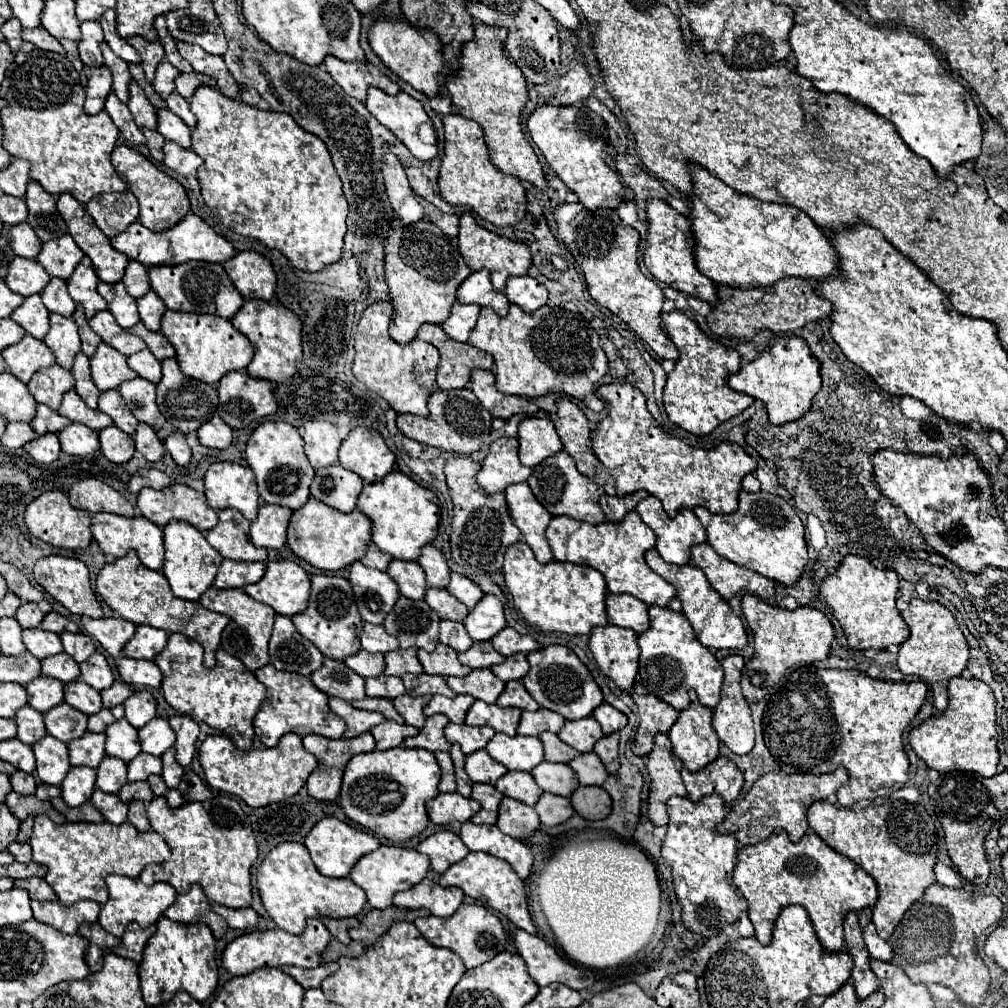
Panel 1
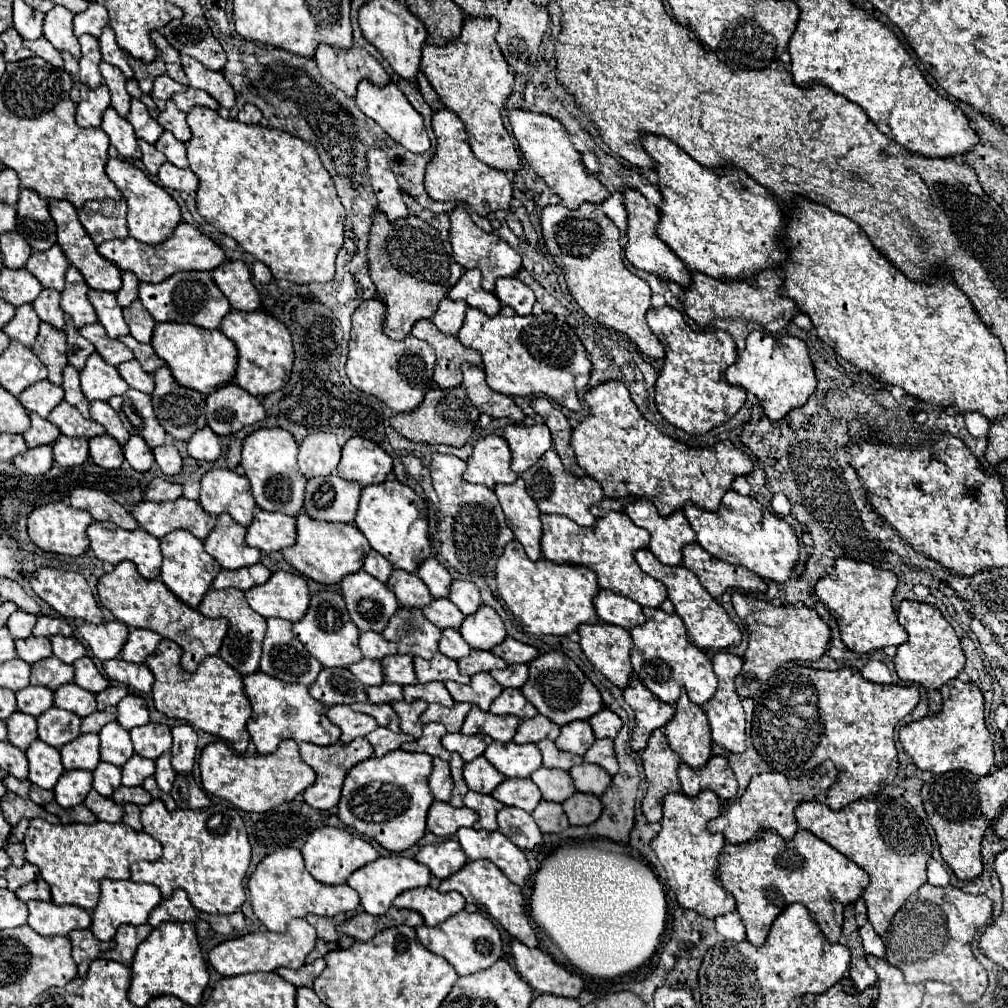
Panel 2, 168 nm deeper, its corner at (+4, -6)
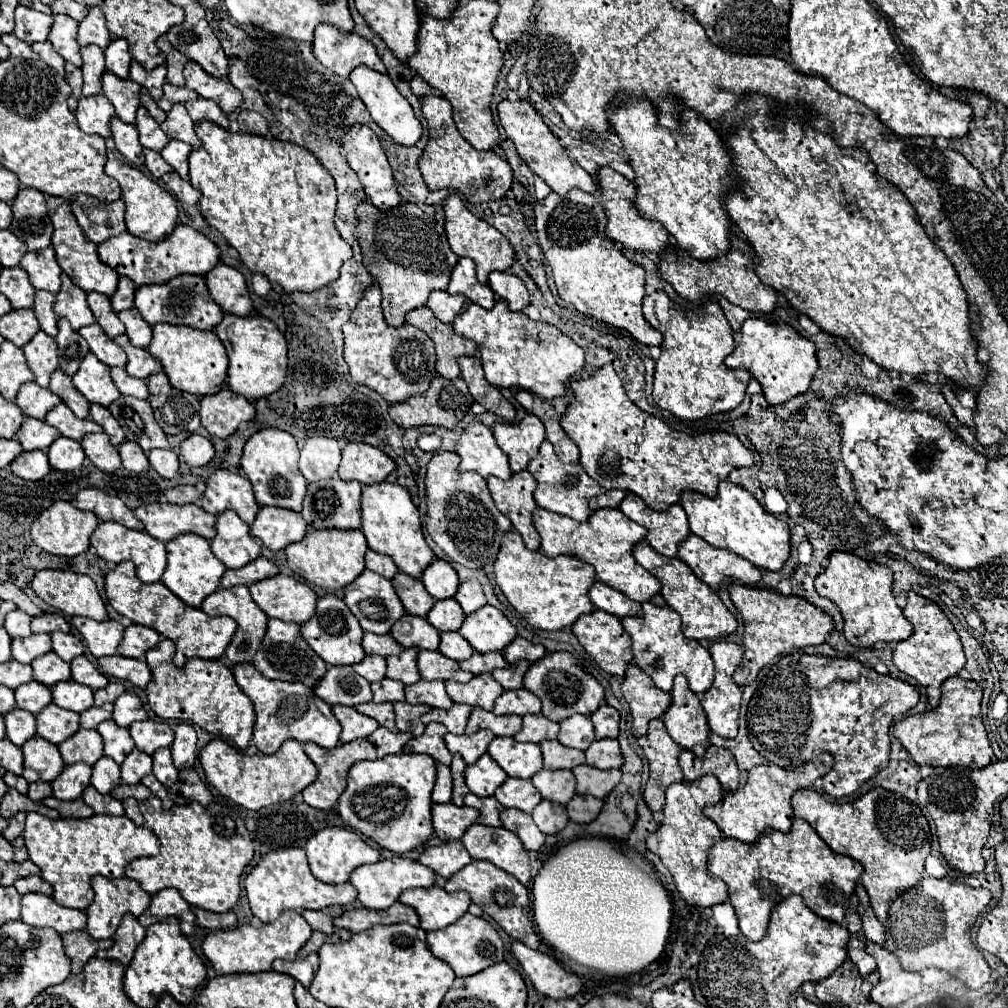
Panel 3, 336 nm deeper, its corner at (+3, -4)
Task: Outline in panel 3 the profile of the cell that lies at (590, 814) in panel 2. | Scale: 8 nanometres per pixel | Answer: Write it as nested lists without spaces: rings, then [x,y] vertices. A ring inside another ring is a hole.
[[[575,794],[567,804],[567,812],[573,822],[589,824],[597,818],[597,814],[601,812],[601,806],[603,806],[603,800],[599,800],[599,798]]]

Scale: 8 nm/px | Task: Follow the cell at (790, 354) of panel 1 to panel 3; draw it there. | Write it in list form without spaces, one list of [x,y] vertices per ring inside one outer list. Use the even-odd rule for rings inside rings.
[[[747,318],[741,326],[741,342],[725,358],[729,368],[747,368],[753,378],[763,386],[763,394],[769,404],[783,404],[793,396],[809,390],[811,378],[817,370],[815,344],[803,338],[793,326],[781,320],[765,318]]]

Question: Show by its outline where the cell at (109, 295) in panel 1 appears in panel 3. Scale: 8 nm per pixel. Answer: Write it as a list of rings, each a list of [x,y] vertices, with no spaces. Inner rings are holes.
[[[89,292],[87,294],[87,302],[89,302],[89,308],[95,316],[95,322],[103,328],[103,332],[113,340],[115,336],[123,334],[125,332],[125,326],[121,326],[121,320],[117,318],[117,314],[111,310],[111,304],[109,304],[109,298],[105,294],[99,294],[99,292]]]

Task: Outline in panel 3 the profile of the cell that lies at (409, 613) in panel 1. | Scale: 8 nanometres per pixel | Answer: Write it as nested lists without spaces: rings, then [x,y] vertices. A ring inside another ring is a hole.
[[[405,614],[401,622],[395,622],[391,636],[403,646],[403,648],[423,648],[423,650],[437,650],[439,648],[439,632],[433,628],[427,618]]]

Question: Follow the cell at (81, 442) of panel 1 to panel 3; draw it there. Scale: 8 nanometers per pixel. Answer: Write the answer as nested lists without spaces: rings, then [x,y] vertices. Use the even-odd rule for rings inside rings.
[[[59,436],[59,438],[53,442],[53,446],[49,446],[47,458],[49,458],[49,464],[51,464],[55,470],[73,472],[73,470],[81,468],[85,454],[83,454],[83,448],[81,448],[81,444],[79,444],[77,440]]]

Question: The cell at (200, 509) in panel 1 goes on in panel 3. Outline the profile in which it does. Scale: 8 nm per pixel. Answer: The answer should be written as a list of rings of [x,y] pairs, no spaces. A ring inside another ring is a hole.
[[[141,504],[135,510],[135,516],[145,524],[145,530],[161,542],[169,542],[185,532],[193,532],[197,536],[203,536],[205,540],[211,540],[215,536],[217,516],[205,512],[197,504]]]

